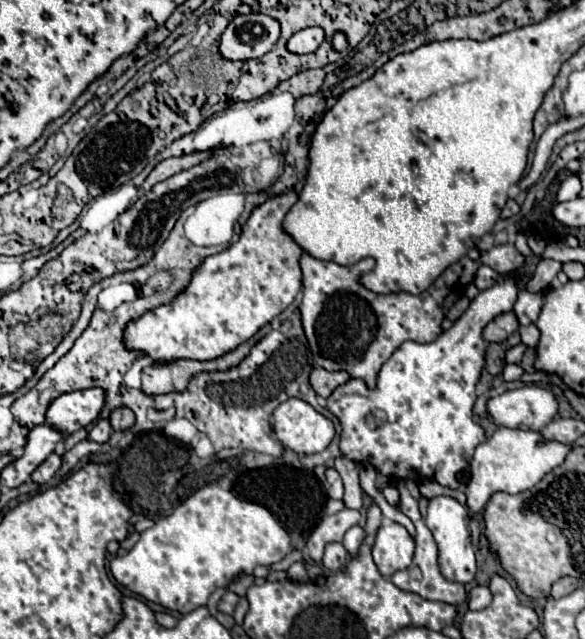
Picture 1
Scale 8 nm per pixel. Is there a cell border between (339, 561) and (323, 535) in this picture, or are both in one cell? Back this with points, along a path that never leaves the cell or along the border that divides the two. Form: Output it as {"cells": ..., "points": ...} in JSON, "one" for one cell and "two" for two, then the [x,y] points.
{"cells":"two","points":[[321,566],[321,562],[325,553],[325,548],[330,543],[342,542]]}

